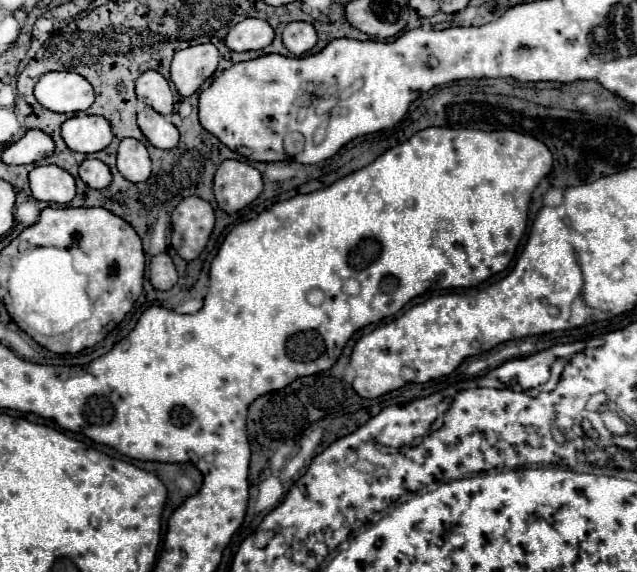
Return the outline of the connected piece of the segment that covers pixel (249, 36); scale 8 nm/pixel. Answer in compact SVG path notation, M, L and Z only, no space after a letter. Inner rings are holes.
M244 19L234 25L226 37L226 47L232 51L256 51L274 41L274 29L264 19Z

